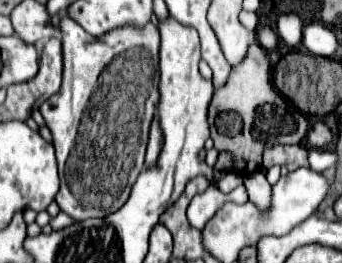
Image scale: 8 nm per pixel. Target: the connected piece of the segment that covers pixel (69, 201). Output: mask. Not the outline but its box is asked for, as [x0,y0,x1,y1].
[41,17,159,221]

